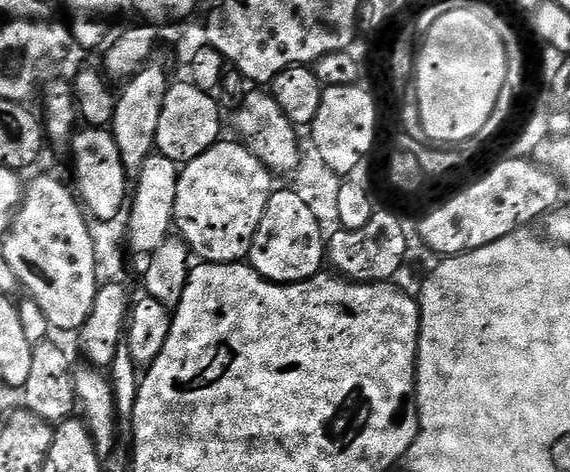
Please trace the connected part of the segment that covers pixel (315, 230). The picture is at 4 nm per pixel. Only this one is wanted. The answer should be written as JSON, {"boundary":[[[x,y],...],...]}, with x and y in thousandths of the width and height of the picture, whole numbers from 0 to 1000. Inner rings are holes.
{"boundary":[[[482,403],[442,504],[435,557],[477,602],[525,602],[560,583],[574,557],[575,511],[561,496],[561,475],[539,430],[514,403]]]}

